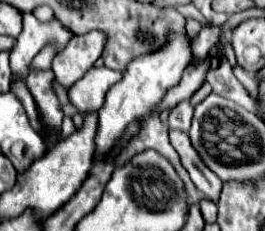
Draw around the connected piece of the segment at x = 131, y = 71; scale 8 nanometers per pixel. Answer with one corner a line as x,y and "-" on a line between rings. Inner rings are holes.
187,34
185,36
171,36
171,40
167,42
167,48
163,48
151,56
139,56
139,60
133,60
127,66
127,74
123,74
123,78
109,88
103,108
97,110
99,122
97,122
97,134
95,134
95,160
107,160
111,154
115,154
113,156
115,168
123,168
123,164
127,164
133,156
137,156
149,148
163,154
173,164
179,178
185,182
187,204
200,202
204,196
191,184
187,170
181,166
177,152
171,148
169,126
161,120
161,114
157,108
159,108
163,96
175,84
179,84
181,74
191,60
191,40
193,38
-
133,122
139,124
139,132
135,136
127,138
125,144
121,144
123,136
127,134
129,124
133,124

